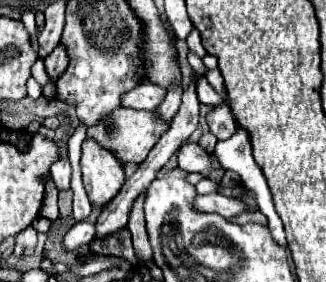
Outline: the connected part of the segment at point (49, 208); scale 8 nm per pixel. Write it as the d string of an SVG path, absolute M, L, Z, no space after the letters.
M47 176L47 194L43 198L43 210L39 214L47 220L57 220L59 218L59 208L57 208L57 188L51 182L51 176Z

